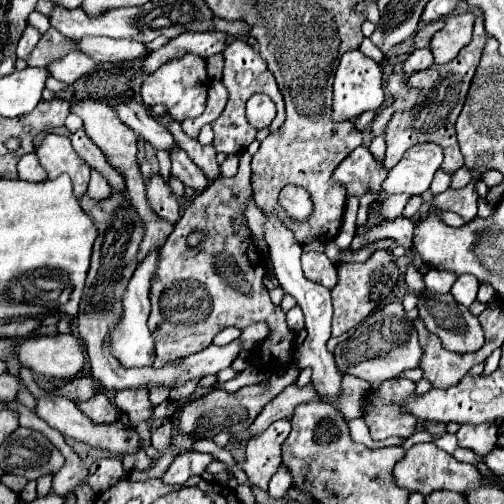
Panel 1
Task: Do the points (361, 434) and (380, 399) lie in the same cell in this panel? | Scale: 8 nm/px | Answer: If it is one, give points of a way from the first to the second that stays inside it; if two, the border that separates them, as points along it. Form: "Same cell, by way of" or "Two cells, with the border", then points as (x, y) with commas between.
Two cells, with the border (363, 419), (368, 426), (371, 438), (375, 440), (385, 440), (385, 438), (395, 436), (406, 438)

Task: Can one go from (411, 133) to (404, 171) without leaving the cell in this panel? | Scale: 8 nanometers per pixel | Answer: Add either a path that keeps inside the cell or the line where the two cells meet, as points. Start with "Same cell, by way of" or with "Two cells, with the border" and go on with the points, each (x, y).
Two cells, with the border (388, 171), (391, 171), (399, 163), (399, 160), (403, 158), (409, 148), (427, 142), (438, 144), (443, 149), (444, 160), (440, 169)

